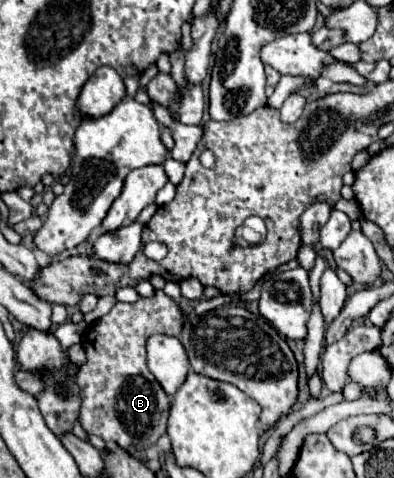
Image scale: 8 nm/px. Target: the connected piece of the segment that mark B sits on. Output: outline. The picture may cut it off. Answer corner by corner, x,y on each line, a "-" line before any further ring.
156,289
152,297
140,297
136,303
116,303
84,335
86,363
78,369
80,383
80,423
84,431
116,443
130,453
154,445
166,431
170,397
146,367
146,341
150,335
180,335
188,315
182,307

